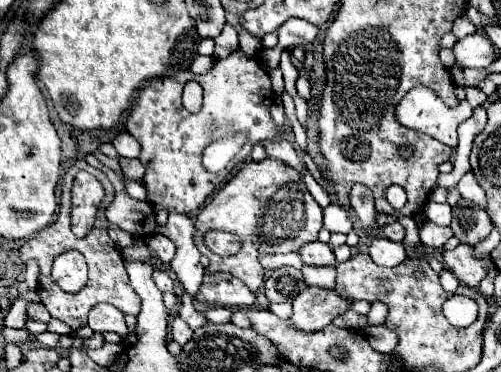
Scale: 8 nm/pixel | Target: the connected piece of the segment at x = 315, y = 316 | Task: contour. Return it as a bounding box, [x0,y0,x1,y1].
[292,287,352,331]

